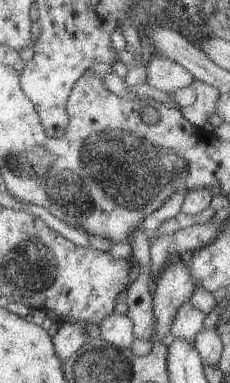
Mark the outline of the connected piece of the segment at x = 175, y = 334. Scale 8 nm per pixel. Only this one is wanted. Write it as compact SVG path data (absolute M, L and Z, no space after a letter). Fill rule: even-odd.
M189 300L183 301L171 323L169 337L185 339L192 344L197 333L203 328L202 321L205 316L206 310L195 308Z

